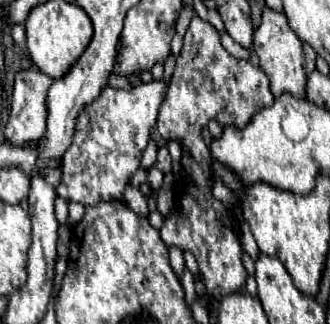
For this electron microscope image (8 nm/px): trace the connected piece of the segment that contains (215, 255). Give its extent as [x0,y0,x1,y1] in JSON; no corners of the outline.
[158,16,274,300]

